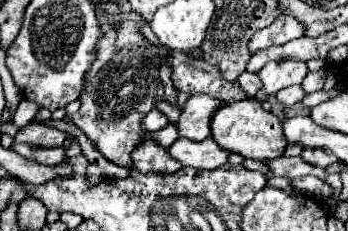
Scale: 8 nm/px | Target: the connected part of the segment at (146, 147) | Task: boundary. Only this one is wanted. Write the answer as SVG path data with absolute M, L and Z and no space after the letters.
M154 139L140 143L136 151L132 151L132 167L140 173L176 173L182 169L182 165L176 163L176 159L172 159L168 151Z

